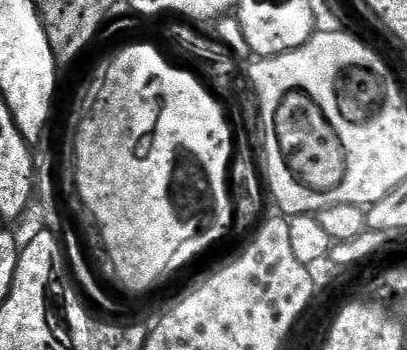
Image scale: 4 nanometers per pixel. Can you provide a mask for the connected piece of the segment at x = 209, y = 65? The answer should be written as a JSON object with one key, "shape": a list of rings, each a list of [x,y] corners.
{"shape":[[[175,26],[171,30],[171,38],[179,42],[181,49],[187,53],[190,69],[194,71],[200,79],[205,80],[205,85],[220,102],[223,103],[231,123],[233,134],[233,153],[231,155],[231,168],[229,171],[229,189],[231,192],[231,217],[233,219],[234,233],[250,235],[264,221],[263,198],[265,202],[265,178],[257,165],[257,146],[251,143],[251,134],[247,131],[247,118],[243,113],[247,110],[248,83],[245,81],[244,71],[239,70],[239,62],[235,59],[235,54],[223,42],[218,42],[215,38],[206,38],[203,34],[198,34],[195,30],[190,30],[187,26]]]}

